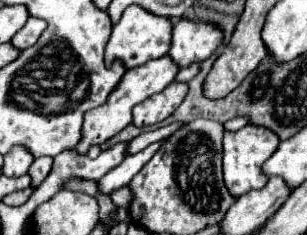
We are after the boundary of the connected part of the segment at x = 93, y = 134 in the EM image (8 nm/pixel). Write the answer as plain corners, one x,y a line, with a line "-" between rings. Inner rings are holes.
163,56
163,58
157,58
157,60
151,60
151,62
143,64
139,68
127,70
125,76
123,76
123,80
119,82
119,86
111,92
107,104
101,106
101,108
85,112
85,120
83,120
83,128
81,128
81,142
77,144
77,150
81,154
85,154
89,150
89,146
103,144
105,140
109,140
111,136
115,136
117,132
121,132
133,120
131,118
133,106
139,104
141,100
149,98
151,94
157,94
163,88
167,88
175,80
177,72
179,72
179,66
175,64
175,60
171,60
171,56

